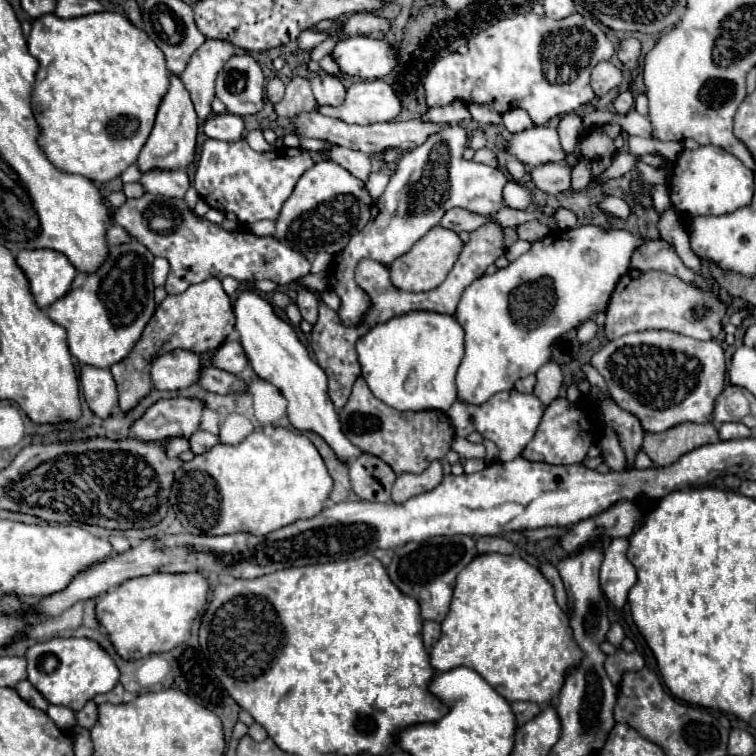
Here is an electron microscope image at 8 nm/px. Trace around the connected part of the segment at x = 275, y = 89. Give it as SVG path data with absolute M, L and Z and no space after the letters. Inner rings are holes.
M274 76L274 78L266 84L266 94L268 94L268 100L270 100L272 104L280 102L282 96L284 96L284 82L282 82L278 76Z

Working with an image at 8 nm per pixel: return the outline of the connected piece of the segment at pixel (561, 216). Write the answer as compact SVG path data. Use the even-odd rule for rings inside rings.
M556 210L554 216L558 220L558 228L560 230L570 230L570 228L576 226L576 216L570 210Z

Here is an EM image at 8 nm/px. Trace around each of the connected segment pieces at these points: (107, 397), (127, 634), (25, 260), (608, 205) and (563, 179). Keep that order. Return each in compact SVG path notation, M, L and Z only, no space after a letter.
M84 364L80 368L80 384L90 410L100 418L108 418L118 404L118 392L112 374L104 368Z
M200 572L138 576L100 596L96 614L114 648L124 660L138 660L154 652L168 652L190 638L194 618L206 608L210 582Z
M20 250L16 256L18 266L26 272L30 280L30 290L40 308L48 308L70 290L76 268L70 260L56 250Z
M606 196L604 200L598 202L598 208L600 208L600 212L610 214L610 216L618 216L618 218L628 218L630 216L628 204L622 198L616 198L616 196Z
M548 162L536 166L532 172L532 182L546 194L558 194L570 190L570 168L562 162Z

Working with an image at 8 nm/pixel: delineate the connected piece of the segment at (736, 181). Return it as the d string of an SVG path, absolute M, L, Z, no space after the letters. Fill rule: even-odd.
M700 146L698 150L684 150L678 158L670 182L672 206L690 216L722 216L732 214L752 202L754 174L738 158L718 146Z

